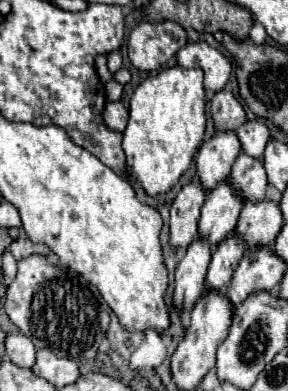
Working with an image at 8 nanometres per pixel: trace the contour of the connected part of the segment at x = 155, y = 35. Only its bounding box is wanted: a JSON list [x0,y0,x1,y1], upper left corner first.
[128,20,188,70]

